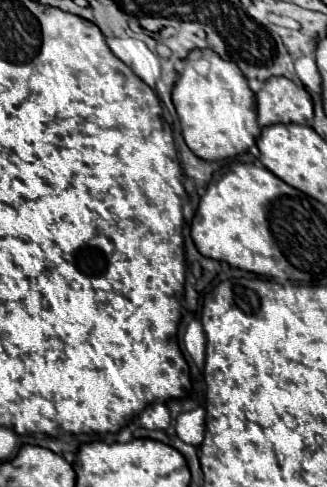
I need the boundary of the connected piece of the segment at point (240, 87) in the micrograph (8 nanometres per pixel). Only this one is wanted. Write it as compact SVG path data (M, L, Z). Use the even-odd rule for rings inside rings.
M208 48L190 50L184 60L182 76L172 88L172 102L180 118L184 140L198 158L236 158L238 154L246 152L262 132L256 122L254 92L248 88L248 80L242 76L238 64L232 60L222 60ZM192 60L208 60L206 70L196 70Z

